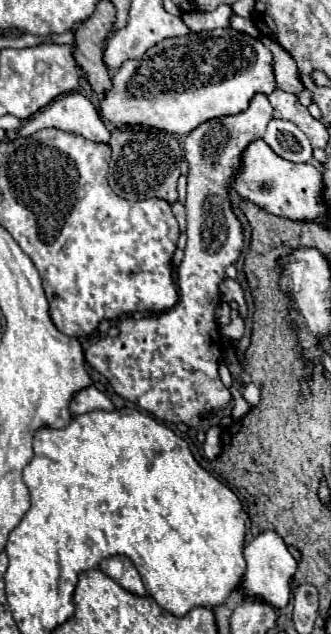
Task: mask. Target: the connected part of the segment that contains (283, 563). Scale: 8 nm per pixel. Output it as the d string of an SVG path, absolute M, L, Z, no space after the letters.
M274 531L260 533L244 547L244 559L246 559L246 575L240 585L240 591L246 591L246 595L264 597L264 601L274 605L276 609L286 607L290 599L290 579L294 577L298 563L284 545L284 541L280 539L280 535Z

